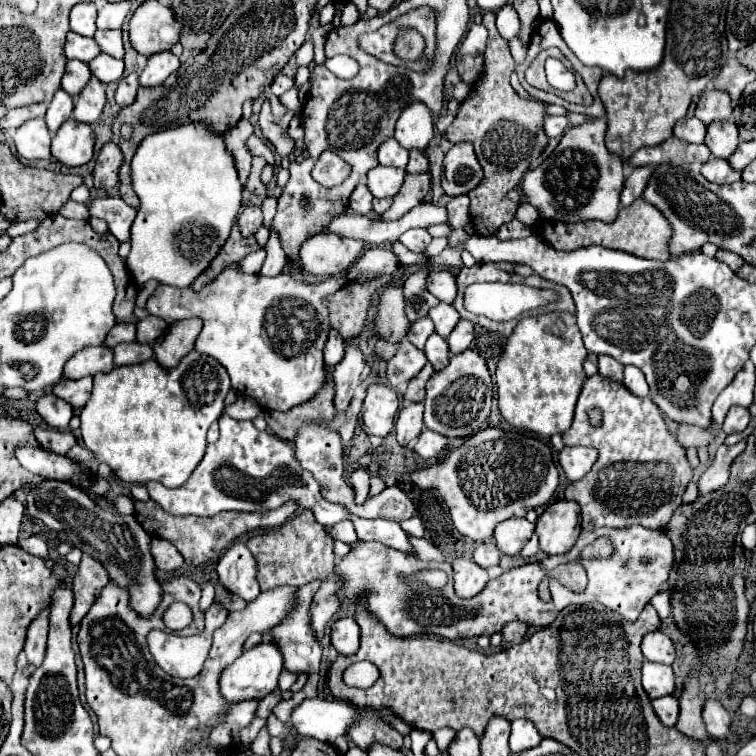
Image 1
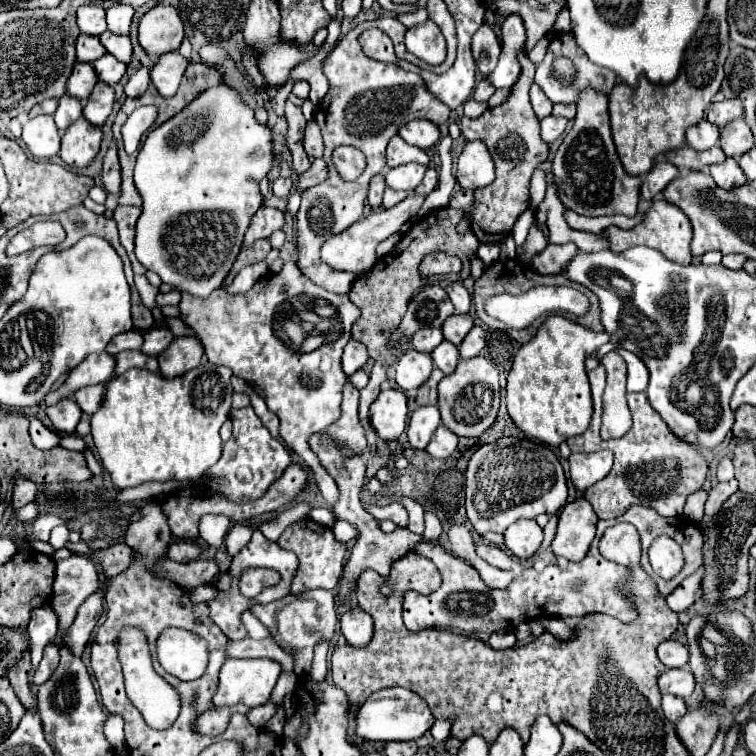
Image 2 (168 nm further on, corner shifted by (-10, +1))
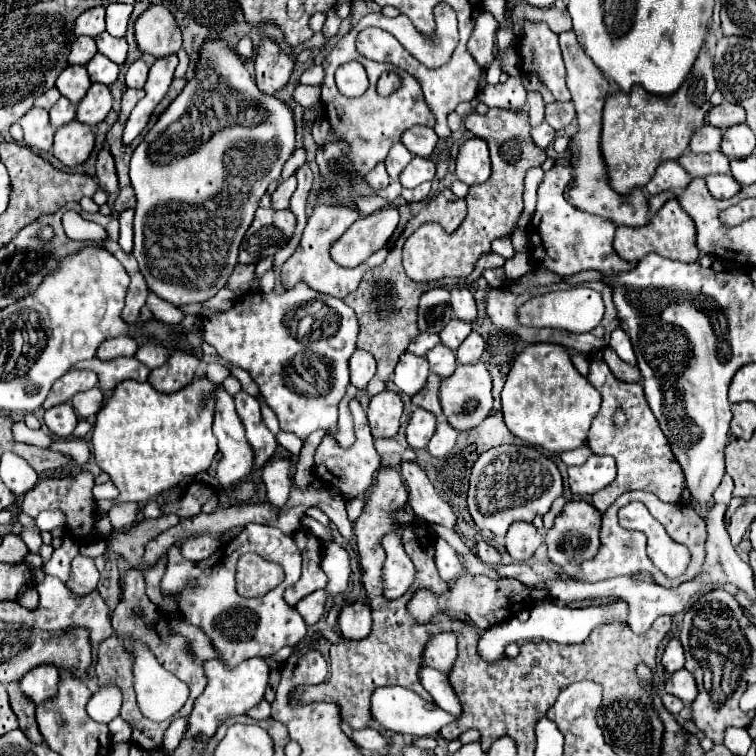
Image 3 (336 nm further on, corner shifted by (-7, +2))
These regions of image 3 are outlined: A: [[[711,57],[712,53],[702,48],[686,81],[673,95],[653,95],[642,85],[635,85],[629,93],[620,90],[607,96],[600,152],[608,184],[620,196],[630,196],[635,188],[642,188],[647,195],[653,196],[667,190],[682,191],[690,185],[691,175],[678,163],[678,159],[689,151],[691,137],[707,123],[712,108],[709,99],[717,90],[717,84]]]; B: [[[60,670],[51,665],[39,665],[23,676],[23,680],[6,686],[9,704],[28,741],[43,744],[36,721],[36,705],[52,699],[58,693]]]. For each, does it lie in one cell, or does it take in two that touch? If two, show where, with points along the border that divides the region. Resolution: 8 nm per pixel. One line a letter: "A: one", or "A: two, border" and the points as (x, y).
A: two, border (677, 160), (665, 160), (655, 170), (654, 175), (643, 188)
B: two, border (18, 682), (19, 691), (35, 706)

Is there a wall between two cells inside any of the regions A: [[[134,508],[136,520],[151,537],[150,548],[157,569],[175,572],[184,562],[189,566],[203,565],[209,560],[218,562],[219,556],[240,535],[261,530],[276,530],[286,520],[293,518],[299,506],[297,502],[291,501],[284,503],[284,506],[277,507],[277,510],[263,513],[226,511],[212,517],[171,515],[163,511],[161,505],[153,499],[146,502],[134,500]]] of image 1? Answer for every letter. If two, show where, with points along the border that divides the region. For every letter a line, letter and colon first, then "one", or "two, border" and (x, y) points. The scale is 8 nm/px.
A: two, border (151, 538), (153, 536), (160, 536), (168, 540), (185, 561)

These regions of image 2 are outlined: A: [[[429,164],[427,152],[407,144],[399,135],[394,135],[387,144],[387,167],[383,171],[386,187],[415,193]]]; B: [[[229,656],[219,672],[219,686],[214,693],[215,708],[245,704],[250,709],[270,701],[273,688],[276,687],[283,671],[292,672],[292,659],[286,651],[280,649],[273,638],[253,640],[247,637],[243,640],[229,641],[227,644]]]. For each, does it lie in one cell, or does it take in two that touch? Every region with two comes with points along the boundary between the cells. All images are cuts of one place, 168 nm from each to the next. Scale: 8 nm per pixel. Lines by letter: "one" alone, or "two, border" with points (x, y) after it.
A: two, border (426, 166), (422, 163), (409, 162), (386, 168)
B: two, border (228, 657), (267, 656), (276, 661), (283, 670)

